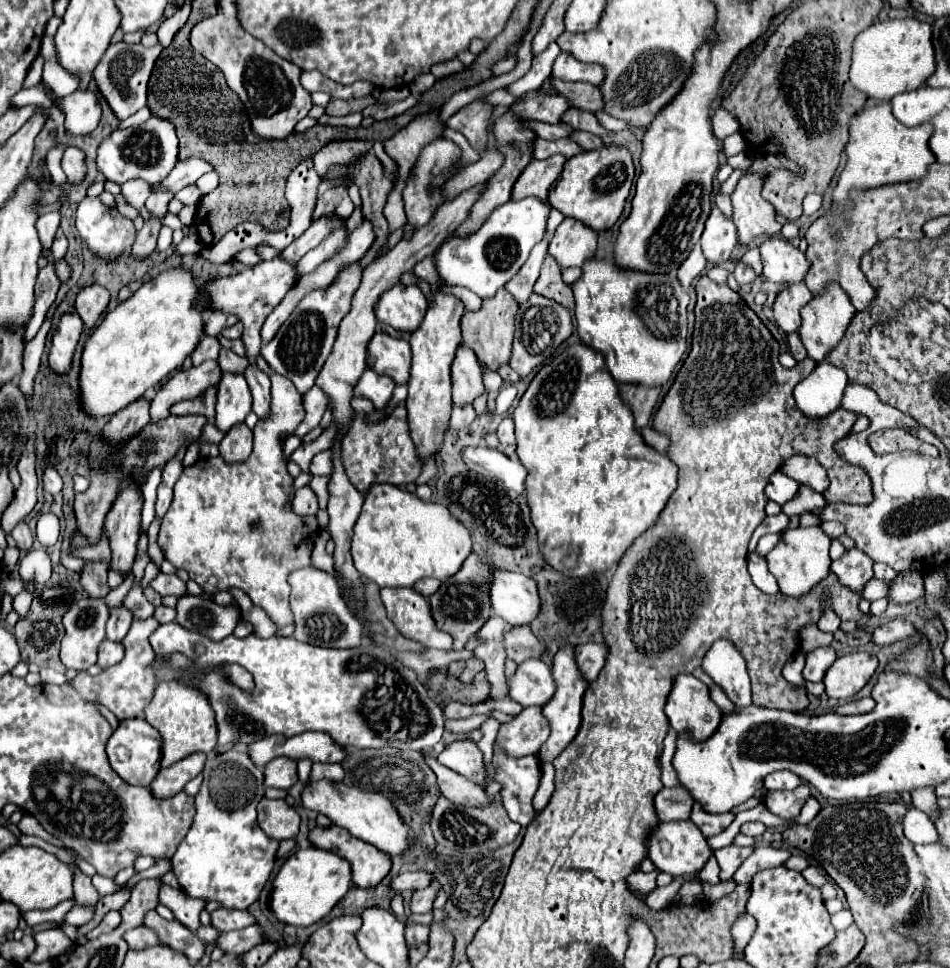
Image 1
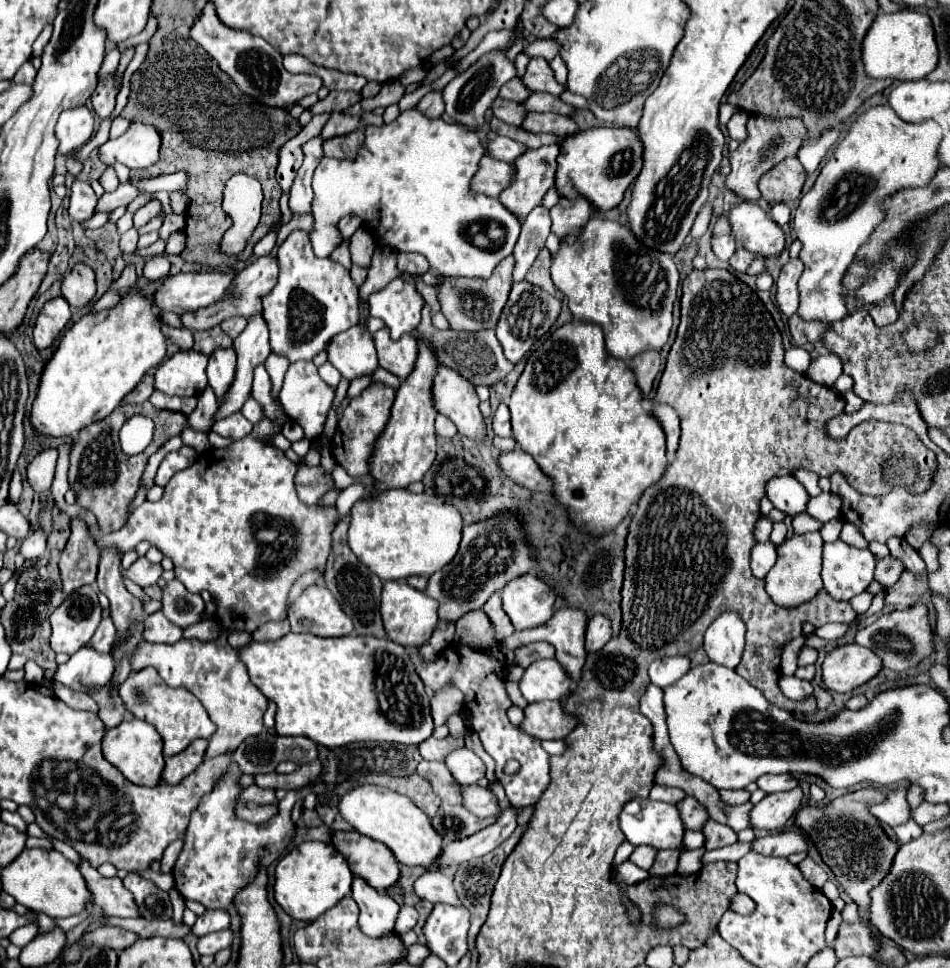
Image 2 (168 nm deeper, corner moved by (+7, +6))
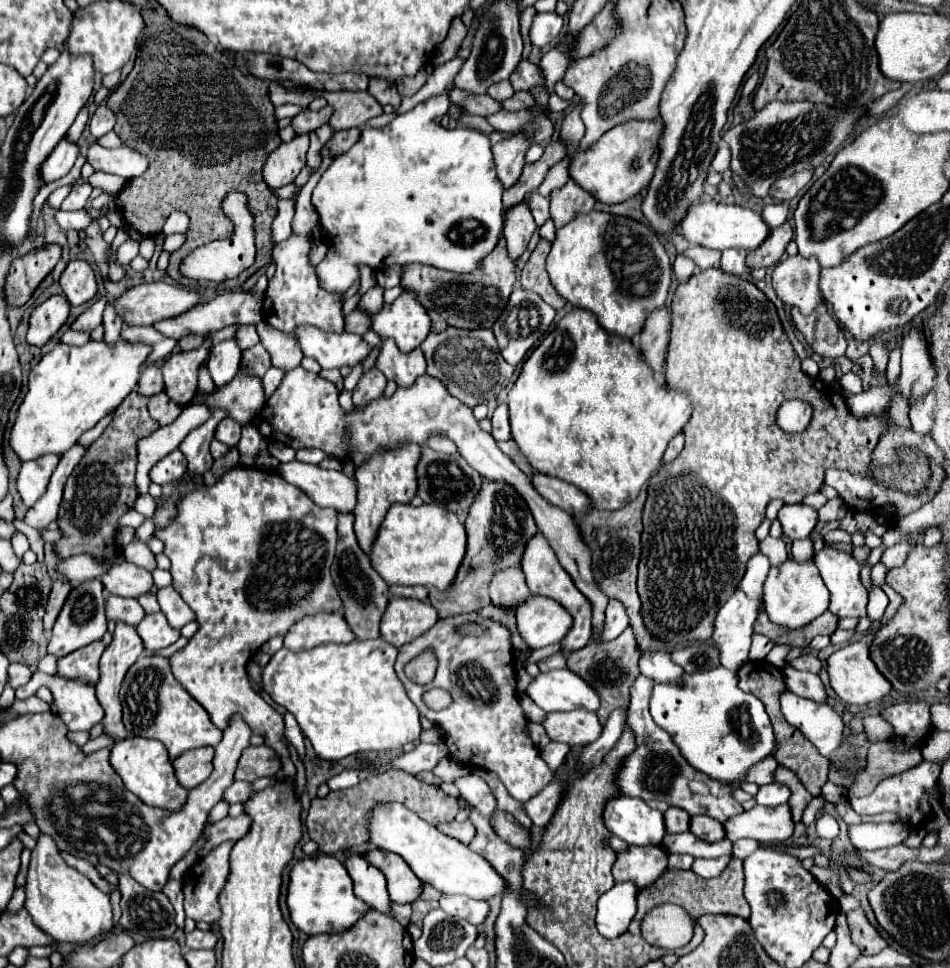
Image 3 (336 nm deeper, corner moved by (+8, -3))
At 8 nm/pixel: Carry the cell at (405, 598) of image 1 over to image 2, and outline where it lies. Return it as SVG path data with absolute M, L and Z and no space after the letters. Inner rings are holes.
M387 581L383 583L381 617L383 617L387 637L391 641L405 645L405 647L425 645L437 627L437 601L427 597L423 591L415 591L403 581Z

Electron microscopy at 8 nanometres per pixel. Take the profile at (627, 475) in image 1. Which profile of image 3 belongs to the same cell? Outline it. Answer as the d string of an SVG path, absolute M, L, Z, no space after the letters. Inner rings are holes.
M578 308L568 312L528 356L514 388L508 392L508 408L512 438L530 466L578 486L596 510L620 510L630 504L660 468L668 442L690 418L688 398L660 386L632 342L606 334L594 314Z

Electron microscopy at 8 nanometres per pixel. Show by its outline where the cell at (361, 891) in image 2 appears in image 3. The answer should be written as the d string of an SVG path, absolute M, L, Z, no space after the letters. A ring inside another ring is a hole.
M348 852L346 856L346 870L354 880L354 894L372 910L390 916L390 898L386 894L386 880L382 878L382 872L370 866L358 852Z

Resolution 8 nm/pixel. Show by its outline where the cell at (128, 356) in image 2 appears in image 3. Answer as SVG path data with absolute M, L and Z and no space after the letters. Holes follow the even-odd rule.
M90 340L84 346L58 344L30 372L28 392L24 396L24 404L18 408L18 416L10 434L10 446L18 458L26 462L44 454L64 454L68 448L72 448L82 432L94 428L102 418L110 416L122 404L122 400L136 390L140 370L148 364L148 356L150 346L142 342L118 340L116 344L106 344L104 340Z

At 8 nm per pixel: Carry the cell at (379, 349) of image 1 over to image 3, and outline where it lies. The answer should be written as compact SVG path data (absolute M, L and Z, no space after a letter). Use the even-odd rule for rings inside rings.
M384 340L376 358L376 368L398 386L410 386L426 372L426 360L420 348L404 354L392 340Z

